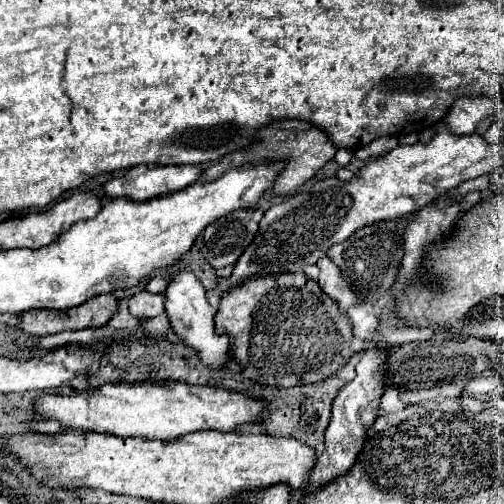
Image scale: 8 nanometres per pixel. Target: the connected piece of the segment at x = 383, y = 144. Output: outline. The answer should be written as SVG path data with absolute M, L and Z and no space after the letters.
M396 135L382 136L382 138L378 138L378 140L374 140L374 142L366 144L366 146L362 146L362 148L356 152L356 158L360 158L360 160L378 158L378 156L390 152L390 150L393 150L396 146L398 146L398 137Z

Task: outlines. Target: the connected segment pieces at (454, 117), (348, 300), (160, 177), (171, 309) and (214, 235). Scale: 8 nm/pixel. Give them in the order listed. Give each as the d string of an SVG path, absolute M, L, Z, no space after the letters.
M462 96L452 104L450 112L446 114L446 124L454 134L472 134L480 120L492 115L495 118L493 107L494 104L488 103L488 98L484 96Z
M322 256L318 260L318 268L320 268L320 276L318 276L318 284L320 288L334 300L338 300L340 308L348 308L352 304L356 304L356 294L350 286L346 286L346 280L342 278L338 266L334 266L334 262L328 256Z
M140 164L112 178L104 186L106 198L128 196L136 202L144 202L174 190L182 190L202 176L206 166L150 166Z
M180 268L178 274L170 280L164 294L166 294L166 314L168 314L168 320L174 328L174 332L178 334L178 338L196 350L198 358L202 360L202 364L206 368L224 370L226 362L228 362L230 340L226 336L216 336L216 332L214 332L214 312L216 310L208 304L206 292L204 292L200 280L190 270Z
M260 208L238 210L208 226L202 236L202 254L206 260L214 268L234 264L254 240L262 214L264 212Z

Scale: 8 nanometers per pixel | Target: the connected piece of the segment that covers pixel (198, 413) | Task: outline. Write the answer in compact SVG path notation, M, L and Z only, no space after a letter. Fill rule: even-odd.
M116 382L74 396L40 396L34 412L44 420L56 420L64 428L108 432L116 436L142 436L150 440L174 440L190 432L218 430L230 432L236 426L252 424L260 418L262 402L238 392L212 386L190 386L184 382Z

